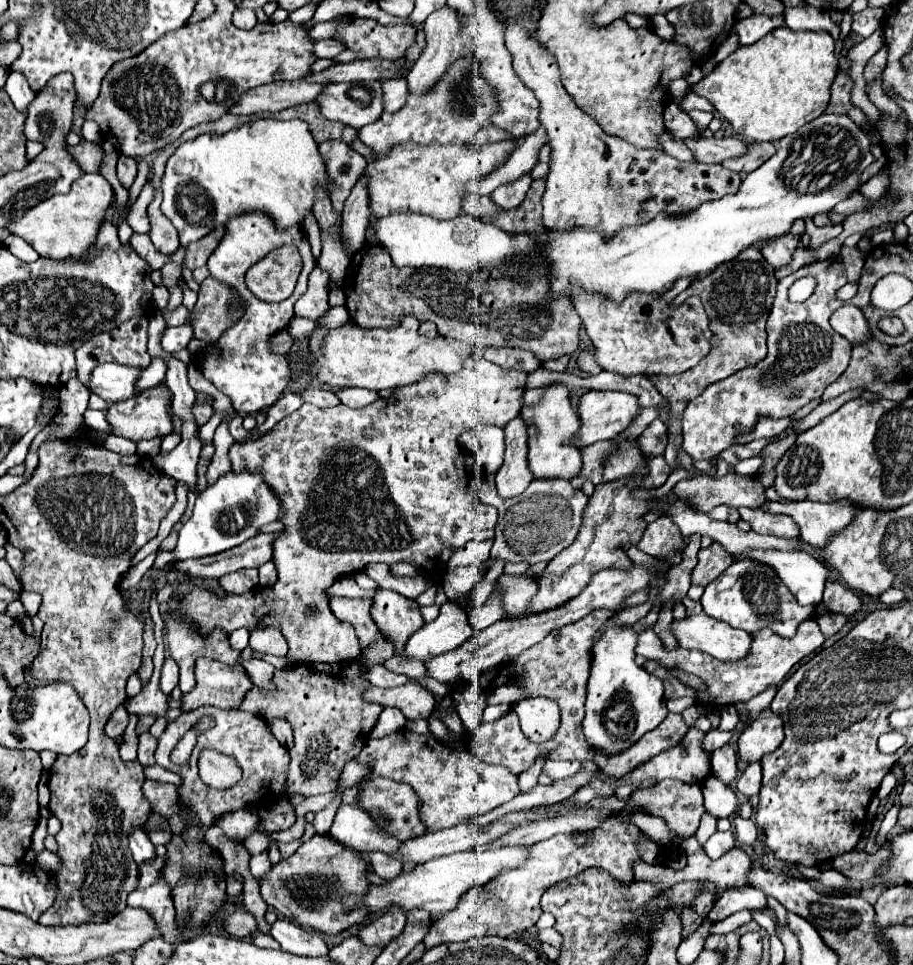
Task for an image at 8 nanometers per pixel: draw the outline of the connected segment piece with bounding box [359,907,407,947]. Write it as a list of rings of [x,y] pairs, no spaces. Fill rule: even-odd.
[[[389,907],[379,919],[365,925],[359,931],[359,937],[367,945],[383,945],[385,947],[391,941],[391,937],[397,937],[403,931],[405,921],[407,921],[407,913]]]

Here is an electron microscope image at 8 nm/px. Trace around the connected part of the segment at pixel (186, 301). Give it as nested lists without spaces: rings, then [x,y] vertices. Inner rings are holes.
[[[179,279],[179,287],[181,287],[181,291],[183,291],[183,305],[191,311],[193,305],[195,305],[195,301],[197,301],[197,293],[189,289],[189,285],[185,283],[185,279]]]

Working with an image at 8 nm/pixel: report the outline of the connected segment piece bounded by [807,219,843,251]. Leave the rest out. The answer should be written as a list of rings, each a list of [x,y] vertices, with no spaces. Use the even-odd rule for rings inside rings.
[[[807,219],[807,235],[809,235],[809,249],[819,249],[825,241],[837,237],[843,231],[841,225],[829,225],[829,227],[815,227],[811,219]]]

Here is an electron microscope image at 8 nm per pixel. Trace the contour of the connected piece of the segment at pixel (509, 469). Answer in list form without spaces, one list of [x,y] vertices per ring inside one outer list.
[[[515,417],[505,427],[505,461],[495,475],[501,497],[517,497],[533,481],[533,475],[527,467],[527,427],[529,423],[523,417]]]

